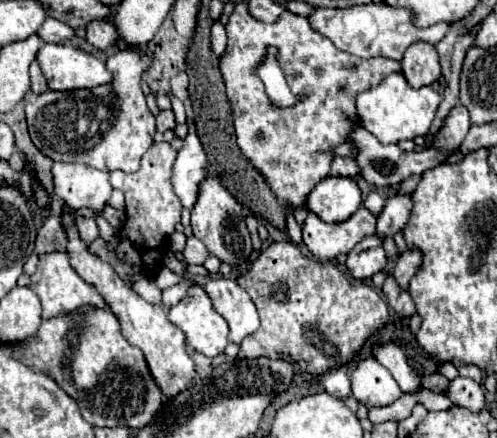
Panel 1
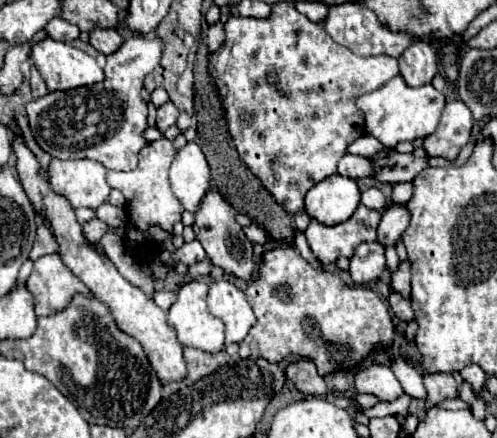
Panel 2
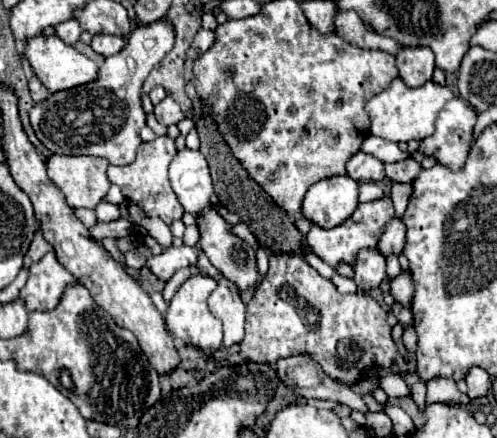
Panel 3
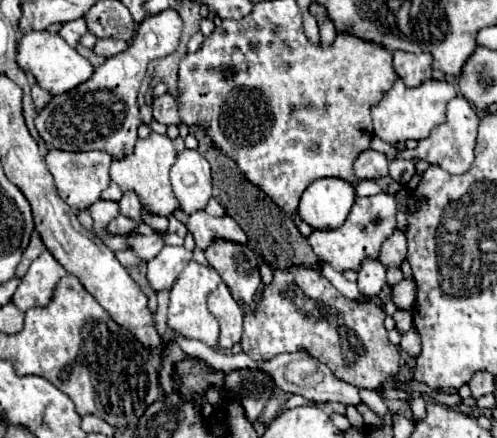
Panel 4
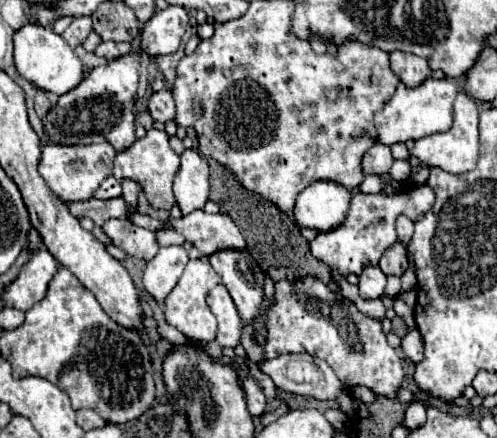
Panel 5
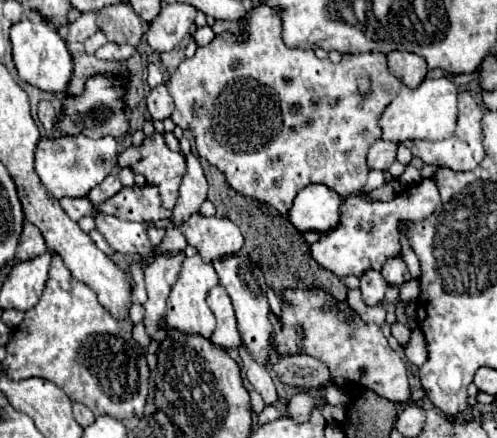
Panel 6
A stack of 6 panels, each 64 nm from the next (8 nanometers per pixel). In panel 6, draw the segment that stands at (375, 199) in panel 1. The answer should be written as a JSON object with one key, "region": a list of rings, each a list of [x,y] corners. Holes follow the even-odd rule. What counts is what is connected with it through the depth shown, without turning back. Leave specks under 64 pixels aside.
{"region":[[[370,170],[368,180],[366,180],[366,186],[364,186],[364,192],[370,192],[370,190],[374,190],[374,188],[380,188],[384,182],[386,182],[386,172]]]}

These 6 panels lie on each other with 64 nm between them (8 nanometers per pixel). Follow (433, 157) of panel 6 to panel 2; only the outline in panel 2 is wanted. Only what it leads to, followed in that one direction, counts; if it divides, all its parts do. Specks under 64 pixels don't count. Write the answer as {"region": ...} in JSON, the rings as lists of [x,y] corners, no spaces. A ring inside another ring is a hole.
{"region":[[[450,100],[442,112],[436,132],[424,138],[422,148],[428,156],[440,156],[446,160],[456,160],[460,150],[470,138],[474,118],[470,108],[462,100]]]}

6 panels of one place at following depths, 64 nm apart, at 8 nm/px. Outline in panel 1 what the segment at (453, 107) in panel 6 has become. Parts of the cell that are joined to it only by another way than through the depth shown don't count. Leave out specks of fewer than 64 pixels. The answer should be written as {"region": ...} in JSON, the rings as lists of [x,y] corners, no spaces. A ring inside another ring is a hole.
{"region":[[[390,74],[376,88],[358,94],[356,110],[360,124],[374,134],[382,144],[396,144],[400,140],[412,140],[416,136],[426,136],[430,132],[432,120],[436,118],[436,110],[442,102],[442,96],[434,92],[430,86],[422,86],[414,90],[408,86],[406,78],[398,74]]]}

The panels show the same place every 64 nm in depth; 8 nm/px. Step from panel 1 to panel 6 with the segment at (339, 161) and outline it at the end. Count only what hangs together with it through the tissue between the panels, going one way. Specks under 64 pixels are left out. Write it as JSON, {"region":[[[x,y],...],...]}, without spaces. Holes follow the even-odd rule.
{"region":[[[388,140],[374,142],[368,152],[368,166],[372,170],[388,170],[396,160],[396,148],[398,144],[392,144]]]}

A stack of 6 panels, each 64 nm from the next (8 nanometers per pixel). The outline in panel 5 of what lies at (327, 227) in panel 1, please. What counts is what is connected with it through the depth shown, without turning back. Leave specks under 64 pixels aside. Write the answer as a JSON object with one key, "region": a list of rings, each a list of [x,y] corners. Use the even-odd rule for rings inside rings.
{"region":[[[428,184],[414,186],[414,188],[410,188],[406,192],[400,192],[400,194],[394,194],[394,196],[354,192],[352,200],[350,200],[346,220],[334,230],[320,232],[310,242],[310,250],[318,260],[328,264],[334,272],[338,272],[342,276],[348,276],[348,274],[360,276],[360,272],[366,266],[378,266],[380,256],[392,244],[396,244],[396,228],[394,228],[396,218],[400,214],[404,214],[410,220],[420,220],[420,216],[424,216],[424,212],[432,210],[434,200],[436,200],[436,194],[432,192],[432,188]]]}

